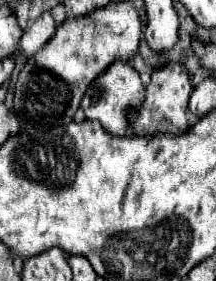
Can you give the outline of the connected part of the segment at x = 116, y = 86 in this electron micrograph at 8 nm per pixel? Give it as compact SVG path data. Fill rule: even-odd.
M113 62L99 74L83 96L81 108L89 120L99 120L109 134L123 136L127 132L127 110L137 108L143 102L143 82L139 72L129 62Z

